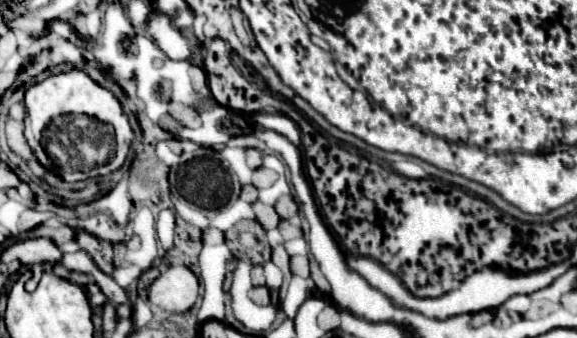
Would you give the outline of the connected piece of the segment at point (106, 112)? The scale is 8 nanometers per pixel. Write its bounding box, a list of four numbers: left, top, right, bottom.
[25,69,133,181]

